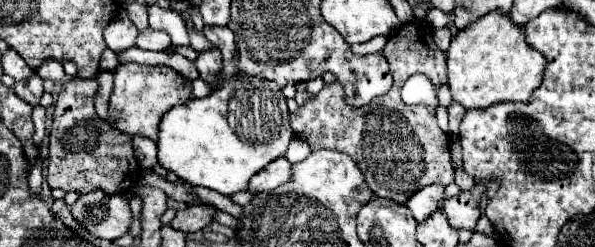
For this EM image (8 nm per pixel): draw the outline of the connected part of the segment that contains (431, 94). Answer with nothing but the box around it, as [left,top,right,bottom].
[402,74,438,106]

